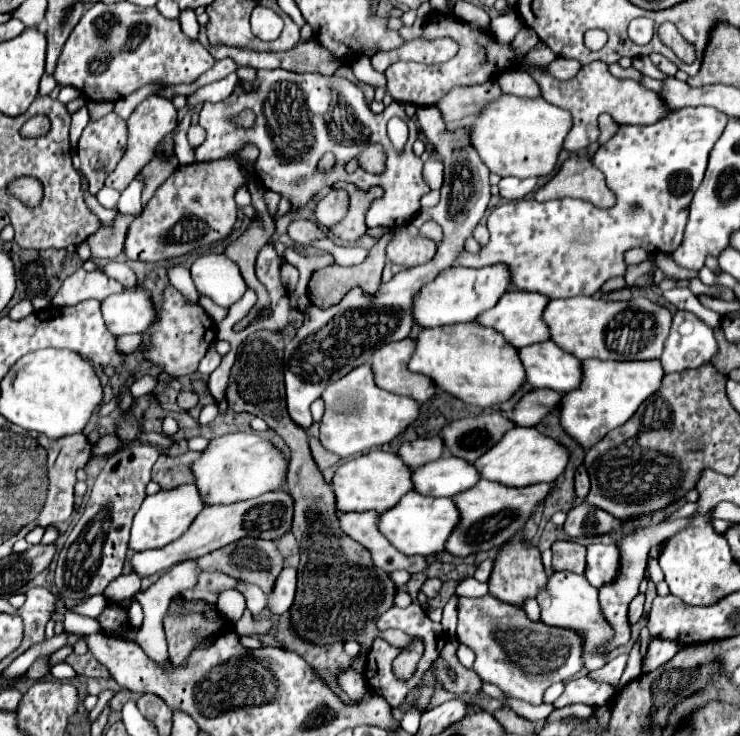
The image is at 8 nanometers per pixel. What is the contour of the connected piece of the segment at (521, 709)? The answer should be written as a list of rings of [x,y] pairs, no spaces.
[[[507,698],[511,710],[515,710],[519,716],[525,716],[529,720],[541,720],[541,718],[547,718],[555,706],[553,704],[539,704],[539,706],[533,706],[533,704],[523,704],[521,700],[513,700],[513,698]]]

